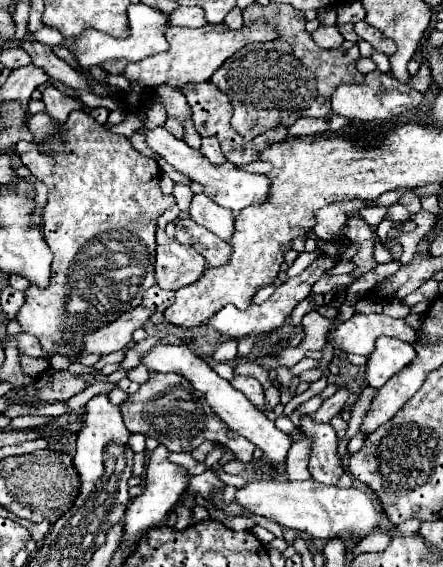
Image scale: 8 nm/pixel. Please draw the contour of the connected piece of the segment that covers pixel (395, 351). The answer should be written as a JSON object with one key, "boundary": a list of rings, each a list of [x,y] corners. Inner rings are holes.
{"boundary":[[[381,336],[367,360],[367,384],[381,388],[391,376],[401,372],[415,358],[415,348],[409,342]]]}

